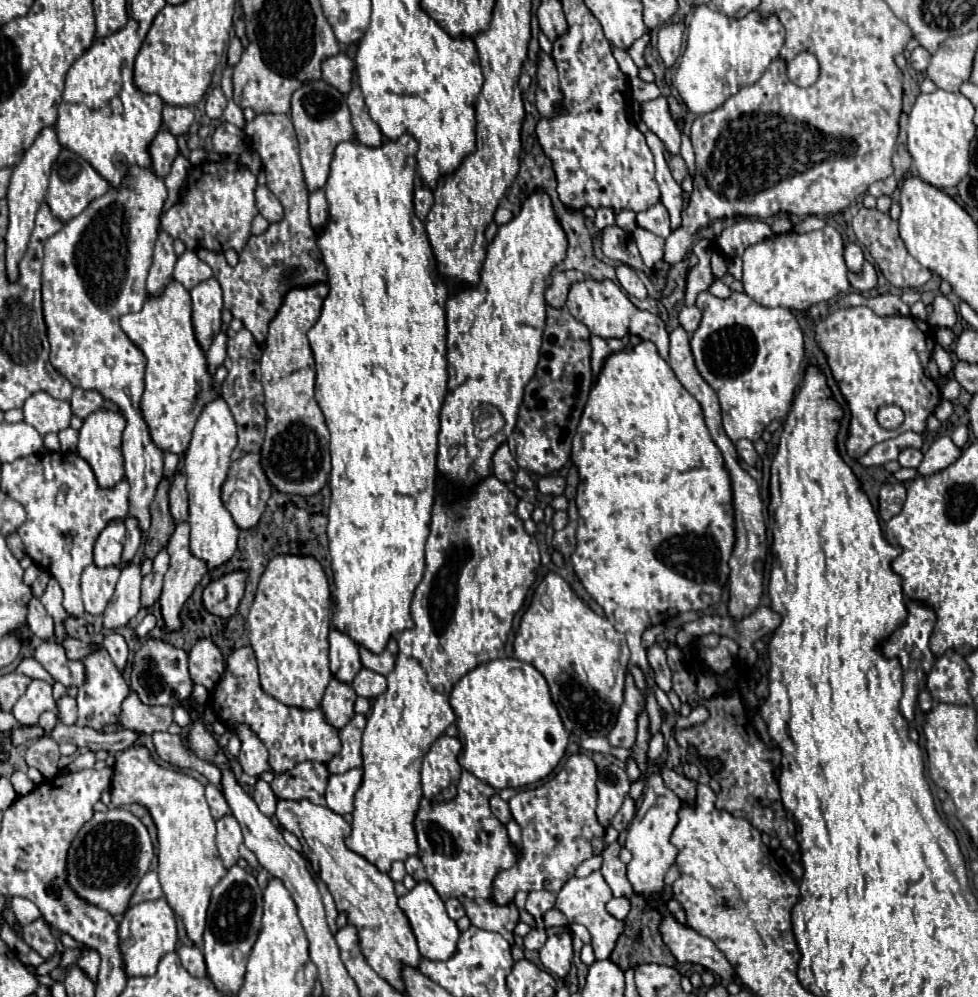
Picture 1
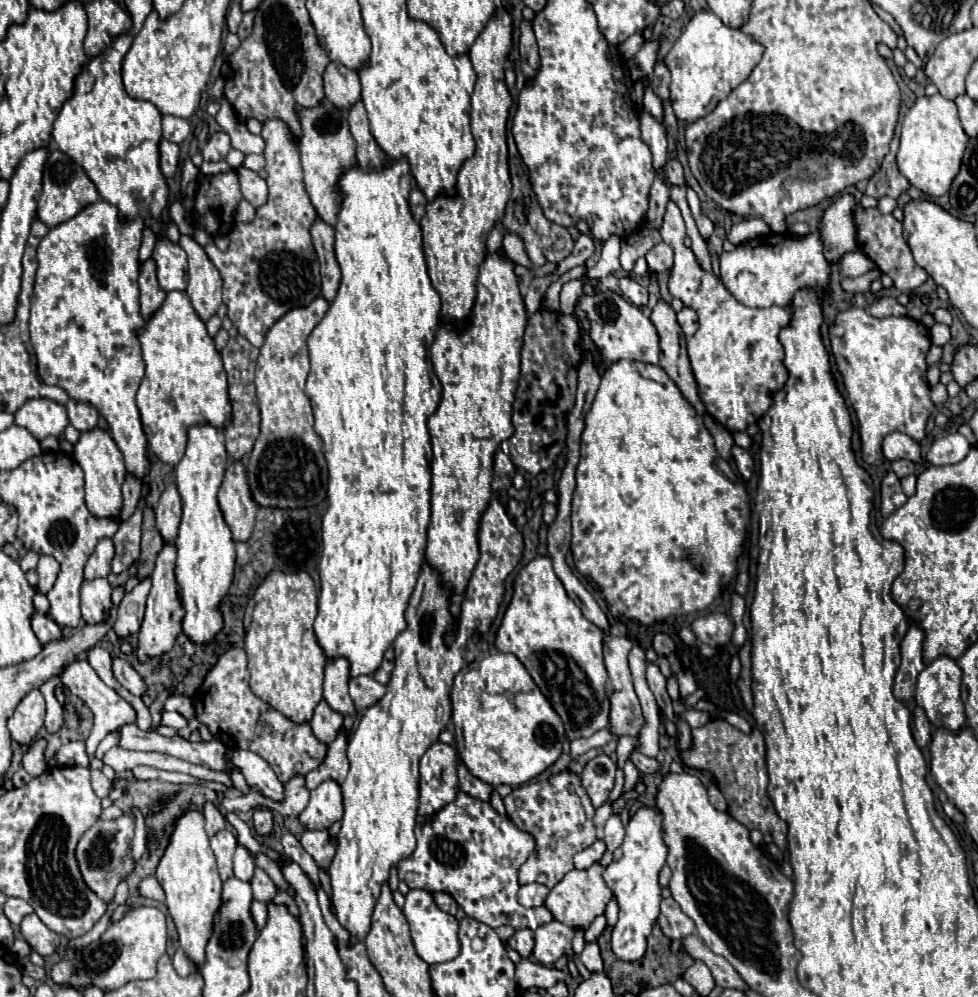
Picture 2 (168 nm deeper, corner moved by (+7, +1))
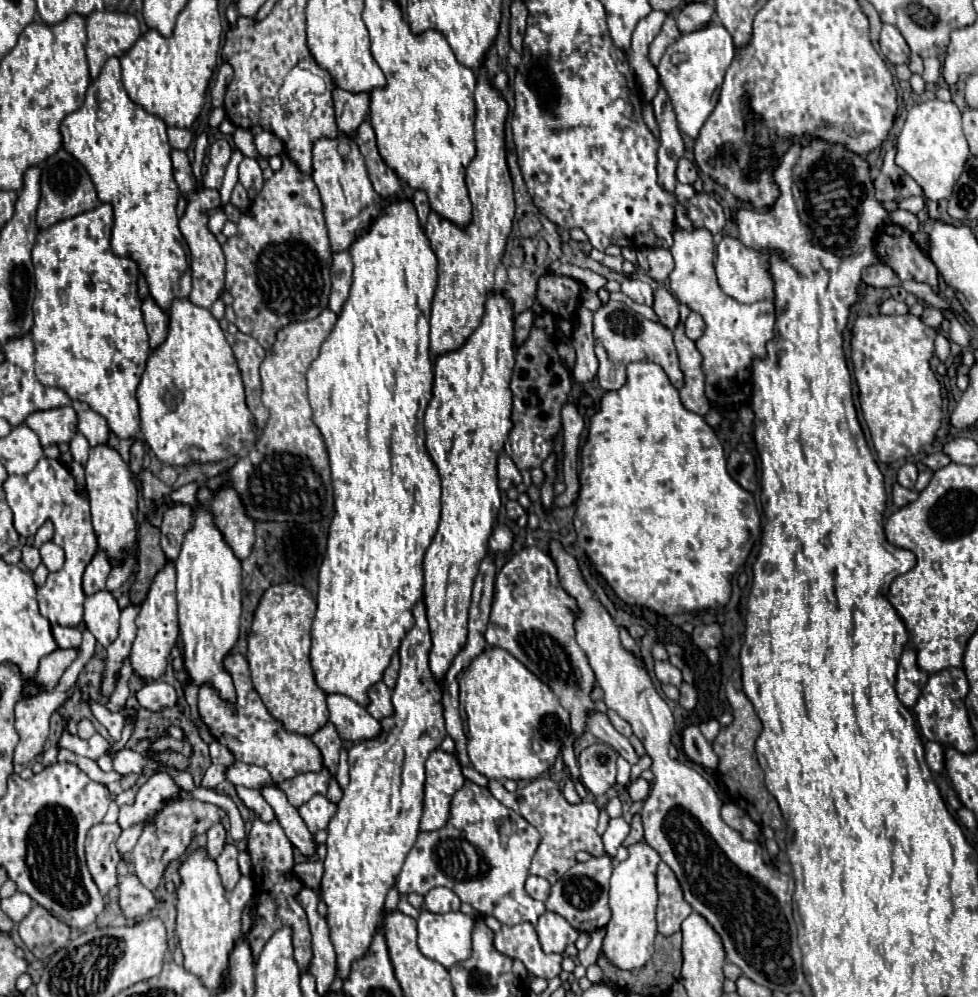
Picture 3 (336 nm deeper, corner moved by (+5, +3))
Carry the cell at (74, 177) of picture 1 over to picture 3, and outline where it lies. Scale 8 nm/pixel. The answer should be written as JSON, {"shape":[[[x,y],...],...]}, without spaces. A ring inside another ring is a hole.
{"shape":[[[62,148],[42,162],[40,186],[42,186],[42,198],[40,198],[38,214],[36,214],[36,224],[40,228],[50,228],[60,220],[74,218],[74,216],[88,212],[100,204],[96,188],[88,176],[88,172],[84,170],[84,166]]]}

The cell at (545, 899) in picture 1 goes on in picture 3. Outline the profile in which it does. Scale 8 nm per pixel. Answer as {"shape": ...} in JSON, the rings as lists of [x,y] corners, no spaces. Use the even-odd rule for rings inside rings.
{"shape":[[[528,876],[528,880],[526,880],[526,892],[534,900],[542,900],[544,902],[548,898],[548,894],[550,894],[550,884],[544,878],[540,878],[540,876]]]}

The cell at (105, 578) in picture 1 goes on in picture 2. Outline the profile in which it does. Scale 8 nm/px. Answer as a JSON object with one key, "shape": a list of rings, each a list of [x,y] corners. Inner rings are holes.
{"shape":[[[98,578],[92,582],[84,580],[80,596],[82,596],[82,618],[86,620],[86,624],[100,624],[100,620],[108,616],[108,608],[112,608],[112,586],[108,584],[108,580],[106,578]]]}

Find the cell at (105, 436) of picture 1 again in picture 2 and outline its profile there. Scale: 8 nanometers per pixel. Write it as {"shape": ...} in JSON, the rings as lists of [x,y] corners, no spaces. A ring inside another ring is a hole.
{"shape":[[[90,430],[84,432],[74,446],[74,460],[80,464],[80,468],[86,474],[86,506],[92,516],[96,518],[112,518],[120,524],[120,512],[122,512],[122,482],[126,476],[124,458],[118,450],[112,436],[104,430]]]}

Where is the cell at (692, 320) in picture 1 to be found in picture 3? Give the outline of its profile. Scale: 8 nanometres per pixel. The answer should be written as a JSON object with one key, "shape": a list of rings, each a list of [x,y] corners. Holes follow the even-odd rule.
{"shape":[[[690,312],[690,316],[684,322],[684,330],[686,330],[686,336],[690,340],[698,340],[702,336],[702,332],[704,332],[704,320],[702,320],[702,316],[698,312]]]}

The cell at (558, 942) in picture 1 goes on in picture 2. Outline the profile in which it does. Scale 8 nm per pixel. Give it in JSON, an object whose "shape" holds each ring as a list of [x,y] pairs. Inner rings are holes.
{"shape":[[[552,920],[548,924],[542,924],[534,932],[536,946],[534,946],[534,958],[544,964],[552,966],[560,956],[572,952],[572,938],[574,928],[560,924],[558,920]]]}

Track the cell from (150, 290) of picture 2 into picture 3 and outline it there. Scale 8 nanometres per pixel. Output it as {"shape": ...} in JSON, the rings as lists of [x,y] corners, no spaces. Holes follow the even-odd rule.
{"shape":[[[146,296],[142,302],[142,314],[144,314],[144,322],[148,328],[148,336],[150,336],[150,348],[154,350],[154,346],[158,346],[158,342],[162,342],[162,338],[166,338],[166,322],[168,322],[168,314],[166,310],[162,310],[152,296]]]}

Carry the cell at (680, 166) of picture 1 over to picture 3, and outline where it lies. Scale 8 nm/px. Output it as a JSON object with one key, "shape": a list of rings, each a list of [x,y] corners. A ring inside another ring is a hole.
{"shape":[[[682,158],[682,160],[678,162],[676,178],[678,178],[678,182],[682,182],[682,184],[694,184],[694,182],[696,182],[696,178],[698,178],[698,174],[696,174],[696,168],[694,168],[694,164],[692,164],[690,160]]]}

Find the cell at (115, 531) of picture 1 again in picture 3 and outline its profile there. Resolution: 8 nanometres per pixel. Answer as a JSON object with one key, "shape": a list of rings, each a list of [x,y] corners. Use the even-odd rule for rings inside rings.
{"shape":[[[98,550],[96,556],[92,558],[92,562],[86,566],[84,572],[84,592],[86,594],[94,594],[94,590],[104,590],[106,586],[106,578],[112,570],[112,564],[106,556],[104,550]]]}

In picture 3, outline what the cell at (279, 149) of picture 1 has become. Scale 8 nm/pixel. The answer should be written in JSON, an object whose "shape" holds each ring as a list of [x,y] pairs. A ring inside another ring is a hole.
{"shape":[[[288,152],[280,154],[282,168],[266,180],[250,210],[238,220],[238,234],[222,246],[226,256],[226,290],[234,298],[236,326],[268,350],[274,334],[286,322],[316,318],[328,306],[330,242],[314,180],[304,174]]]}

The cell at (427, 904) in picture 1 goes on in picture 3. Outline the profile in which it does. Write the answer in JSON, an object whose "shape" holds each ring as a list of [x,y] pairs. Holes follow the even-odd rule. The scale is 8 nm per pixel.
{"shape":[[[420,910],[418,916],[418,948],[420,952],[450,968],[470,956],[472,918],[462,912],[434,914]]]}

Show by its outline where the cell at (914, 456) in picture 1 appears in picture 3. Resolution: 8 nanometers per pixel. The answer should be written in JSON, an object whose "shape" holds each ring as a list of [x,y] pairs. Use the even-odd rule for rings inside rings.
{"shape":[[[906,462],[900,470],[898,470],[898,482],[904,486],[904,488],[914,488],[914,482],[916,482],[916,476],[918,476],[918,470],[912,462]]]}

